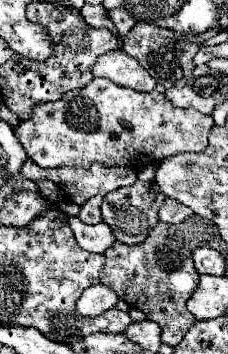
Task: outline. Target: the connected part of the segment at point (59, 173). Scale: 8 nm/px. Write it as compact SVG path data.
M27 160L21 168L21 172L33 172L33 182L39 182L43 178L53 180L59 188L65 188L65 196L83 206L85 200L101 194L109 194L121 186L131 186L137 180L137 174L133 168L105 168L103 164L97 164L89 170L83 168L55 168L55 170L43 170L33 160Z

